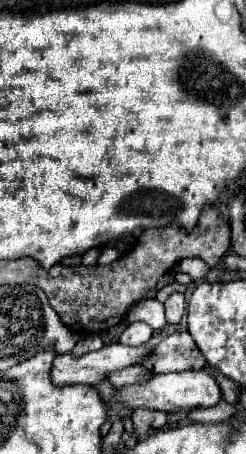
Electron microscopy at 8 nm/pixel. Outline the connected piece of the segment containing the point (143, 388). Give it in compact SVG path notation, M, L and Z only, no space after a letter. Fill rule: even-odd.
M201 370L201 372L173 372L173 374L161 374L153 376L149 382L129 386L125 390L117 392L117 398L131 408L157 408L163 412L191 412L195 408L213 408L223 400L221 388L217 384L217 378L213 372Z

